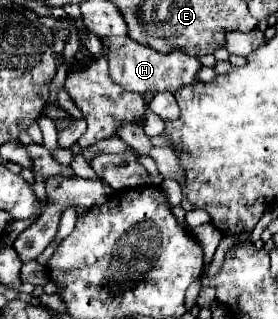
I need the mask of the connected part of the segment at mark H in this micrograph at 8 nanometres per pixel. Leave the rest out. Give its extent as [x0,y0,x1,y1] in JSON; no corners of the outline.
[106,38,202,94]

